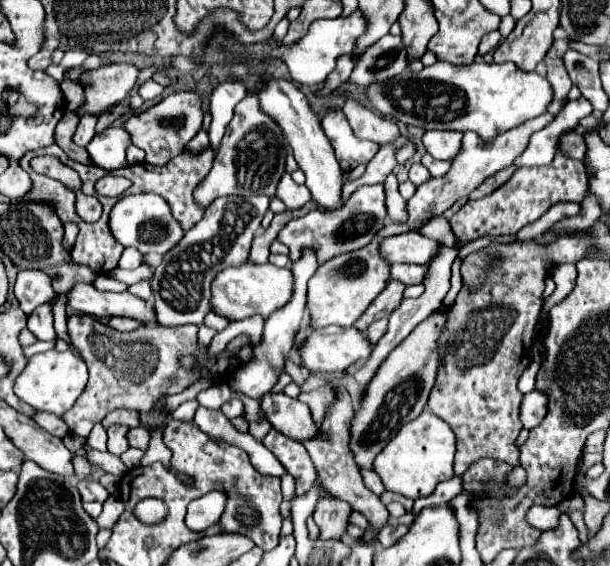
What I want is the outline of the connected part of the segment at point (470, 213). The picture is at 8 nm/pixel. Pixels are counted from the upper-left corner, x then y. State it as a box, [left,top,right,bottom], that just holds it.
[451,151,587,241]

